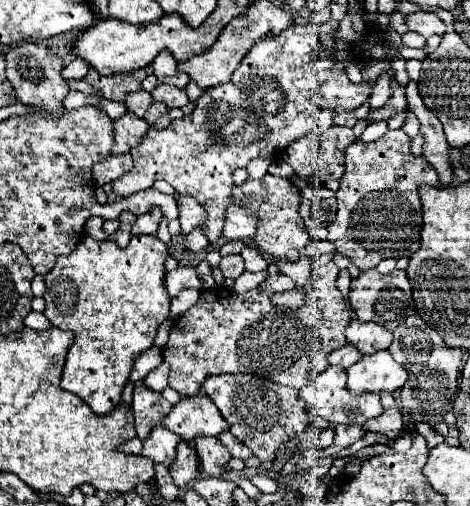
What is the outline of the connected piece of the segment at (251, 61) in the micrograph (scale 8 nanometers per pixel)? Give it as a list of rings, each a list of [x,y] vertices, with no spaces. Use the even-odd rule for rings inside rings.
[[[293,24],[279,34],[269,32],[251,48],[247,58],[243,58],[231,82],[205,90],[205,94],[195,102],[195,110],[189,118],[171,120],[171,124],[165,130],[155,130],[153,126],[149,128],[147,138],[143,138],[143,142],[137,146],[135,152],[131,152],[133,170],[129,170],[127,174],[123,174],[113,182],[113,192],[119,198],[125,198],[139,190],[151,188],[155,180],[167,180],[179,194],[193,196],[197,198],[199,204],[205,206],[209,218],[201,228],[209,236],[209,242],[215,244],[223,232],[225,212],[229,206],[233,206],[233,172],[237,168],[247,166],[255,158],[279,156],[293,140],[309,134],[315,128],[313,112],[317,108],[327,108],[333,112],[351,112],[355,106],[365,104],[371,84],[365,80],[361,84],[353,84],[347,78],[345,70],[325,68],[325,64],[335,64],[333,56],[335,52],[327,50],[321,44],[317,26],[313,24],[307,26]],[[319,50],[321,58],[319,60],[311,58],[309,52],[319,52]]]

